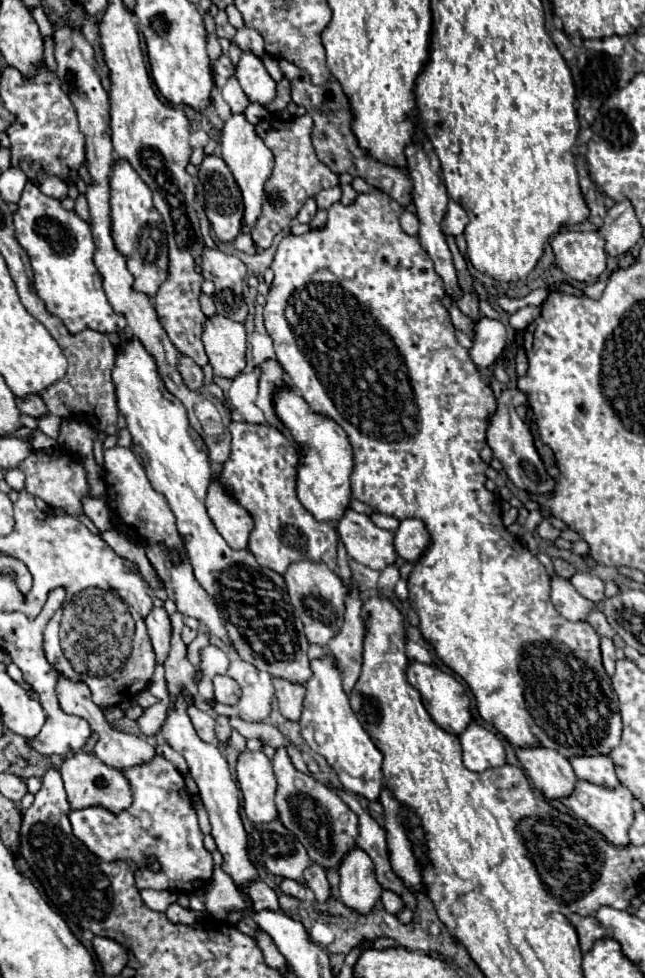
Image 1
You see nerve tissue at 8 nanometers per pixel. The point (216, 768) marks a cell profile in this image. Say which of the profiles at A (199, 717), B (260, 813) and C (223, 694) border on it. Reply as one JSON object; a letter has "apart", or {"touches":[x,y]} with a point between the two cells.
{"A":{"touches":[195,728]},"B":{"touches":[238,788]},"C":"apart"}

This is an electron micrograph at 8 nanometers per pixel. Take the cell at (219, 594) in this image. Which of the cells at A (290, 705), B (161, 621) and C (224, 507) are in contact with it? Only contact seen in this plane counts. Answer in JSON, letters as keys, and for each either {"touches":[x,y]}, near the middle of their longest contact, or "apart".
{"A":{"touches":[289,681]},"B":"apart","C":{"touches":[213,520]}}

